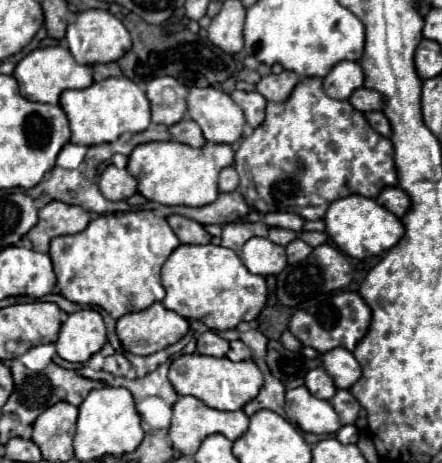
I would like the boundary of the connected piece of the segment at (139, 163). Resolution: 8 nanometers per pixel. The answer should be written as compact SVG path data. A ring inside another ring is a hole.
M154 141L138 145L128 161L128 171L138 181L138 191L156 203L162 205L188 205L202 207L208 205L220 195L218 191L218 175L224 167L234 163L234 153L230 145L222 143L206 143L204 147L188 147L176 141Z

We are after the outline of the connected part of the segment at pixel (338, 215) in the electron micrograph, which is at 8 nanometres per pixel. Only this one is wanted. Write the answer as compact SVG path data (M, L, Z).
M348 195L348 197L336 199L328 207L324 215L324 223L326 223L326 233L336 243L336 247L356 259L384 253L392 249L404 235L404 225L394 213L378 205L374 199L368 199L362 195Z

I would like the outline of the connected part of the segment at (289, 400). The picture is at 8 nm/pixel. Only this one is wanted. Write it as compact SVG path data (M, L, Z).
M306 387L286 391L286 417L302 431L318 435L336 433L342 427L330 401L314 397Z

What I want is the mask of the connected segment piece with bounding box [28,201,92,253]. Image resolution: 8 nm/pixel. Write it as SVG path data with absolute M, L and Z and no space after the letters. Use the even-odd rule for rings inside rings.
M52 201L38 213L38 223L28 233L32 249L48 253L48 245L54 237L74 235L86 229L92 215L78 205L68 205L62 201Z

